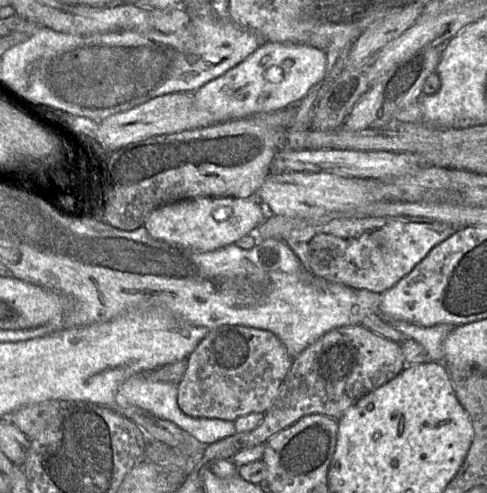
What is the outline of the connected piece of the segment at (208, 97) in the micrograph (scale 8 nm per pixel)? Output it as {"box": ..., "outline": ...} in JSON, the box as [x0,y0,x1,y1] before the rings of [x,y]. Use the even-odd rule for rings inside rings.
{"box":[193,41,326,123],"outline":[[[265,41],[237,66],[211,80],[193,94],[195,106],[215,116],[215,123],[244,119],[286,108],[304,98],[309,91],[325,79],[326,52],[318,48],[295,43]]]}

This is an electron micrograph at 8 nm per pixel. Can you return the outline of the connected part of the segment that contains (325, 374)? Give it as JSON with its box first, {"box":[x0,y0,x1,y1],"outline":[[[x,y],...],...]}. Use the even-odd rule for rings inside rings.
{"box":[202,325,406,463],"outline":[[[363,325],[335,328],[293,358],[277,398],[265,412],[258,427],[207,445],[202,463],[231,459],[244,449],[264,444],[307,415],[322,414],[340,419],[360,398],[395,378],[406,366],[399,343],[388,340]]]}

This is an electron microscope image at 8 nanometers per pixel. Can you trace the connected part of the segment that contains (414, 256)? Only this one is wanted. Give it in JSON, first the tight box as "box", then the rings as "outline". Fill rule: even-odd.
{"box":[281,217,466,294],"outline":[[[379,217],[335,219],[324,225],[294,230],[281,241],[293,251],[303,268],[311,275],[351,289],[382,294],[410,273],[432,248],[463,228],[466,227],[442,221],[416,223]]]}

